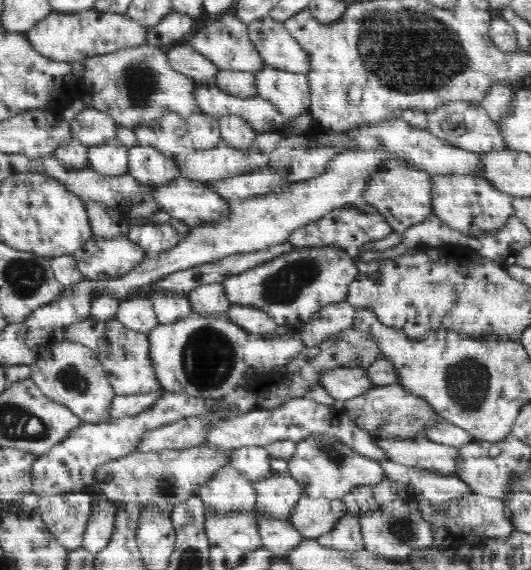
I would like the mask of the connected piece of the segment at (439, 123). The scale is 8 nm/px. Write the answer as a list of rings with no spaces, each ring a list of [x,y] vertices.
[[[462,101],[445,103],[427,113],[427,118],[428,131],[457,148],[474,153],[499,152],[508,149],[497,123],[491,120],[487,111],[479,103],[465,103]]]

